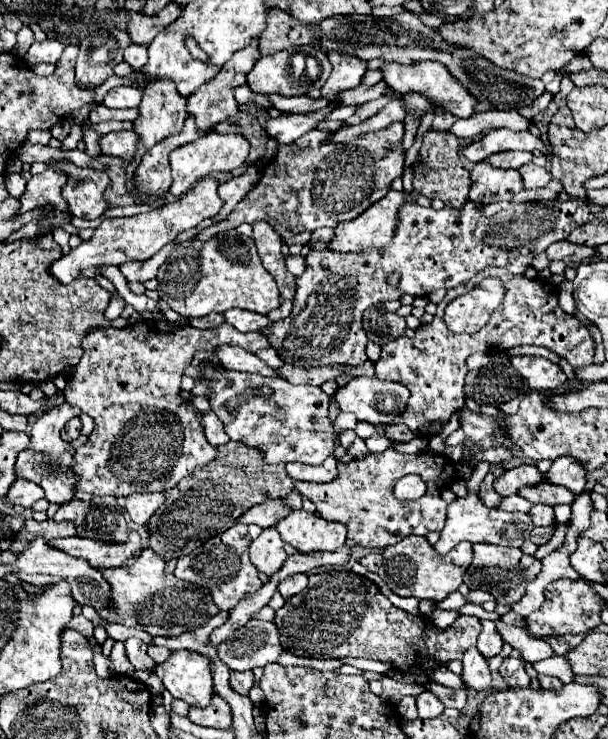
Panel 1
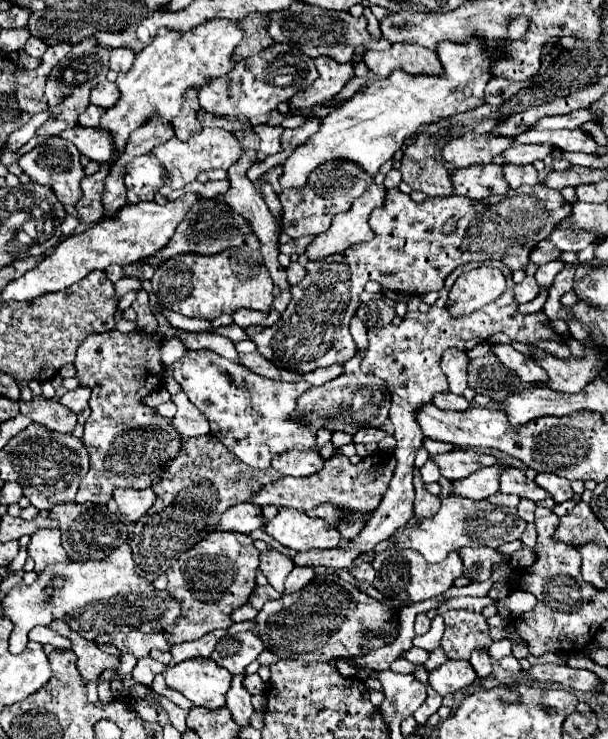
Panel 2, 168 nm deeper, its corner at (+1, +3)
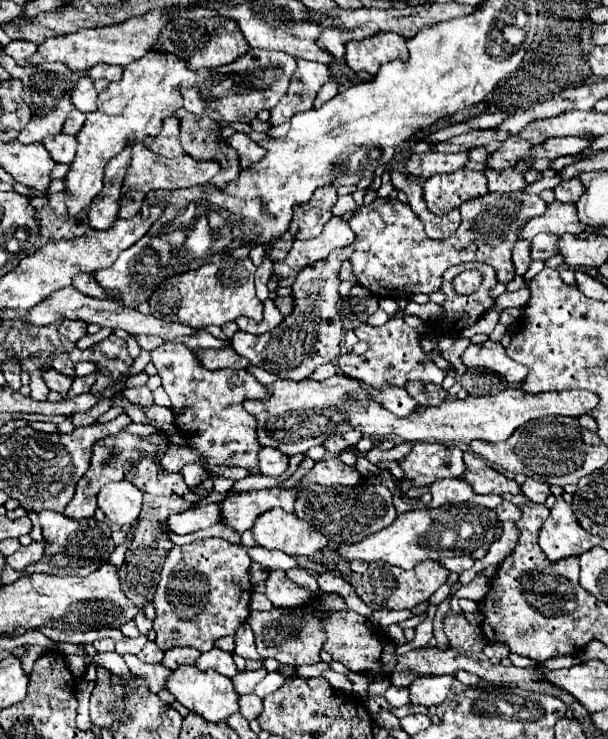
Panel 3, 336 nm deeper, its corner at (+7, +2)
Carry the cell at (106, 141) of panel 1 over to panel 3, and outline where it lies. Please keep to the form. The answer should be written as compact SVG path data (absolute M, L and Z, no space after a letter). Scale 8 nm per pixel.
M56 134L56 136L46 136L42 140L44 148L48 148L52 160L58 164L68 164L76 156L76 138L66 136L66 134Z

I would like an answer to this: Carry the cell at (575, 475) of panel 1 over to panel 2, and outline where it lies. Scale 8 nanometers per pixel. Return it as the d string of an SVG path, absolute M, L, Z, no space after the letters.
M538 473L536 475L536 483L540 487L544 487L552 495L552 499L556 503L564 503L564 501L568 501L568 499L574 497L574 491L570 487L570 481L562 479L560 475L542 475L542 473Z

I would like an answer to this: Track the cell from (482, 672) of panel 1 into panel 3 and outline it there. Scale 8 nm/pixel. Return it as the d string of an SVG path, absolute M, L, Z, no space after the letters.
M420 676L416 678L408 690L410 690L410 704L414 706L440 706L446 696L448 690L454 682L454 676Z

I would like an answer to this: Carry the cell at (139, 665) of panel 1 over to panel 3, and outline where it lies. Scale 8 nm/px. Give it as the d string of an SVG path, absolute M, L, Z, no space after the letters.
M124 654L122 658L124 658L124 662L128 664L128 668L132 672L136 672L142 678L146 678L146 684L148 684L150 692L158 694L162 688L166 688L166 680L172 674L172 670L164 668L162 664L144 664L134 654Z

